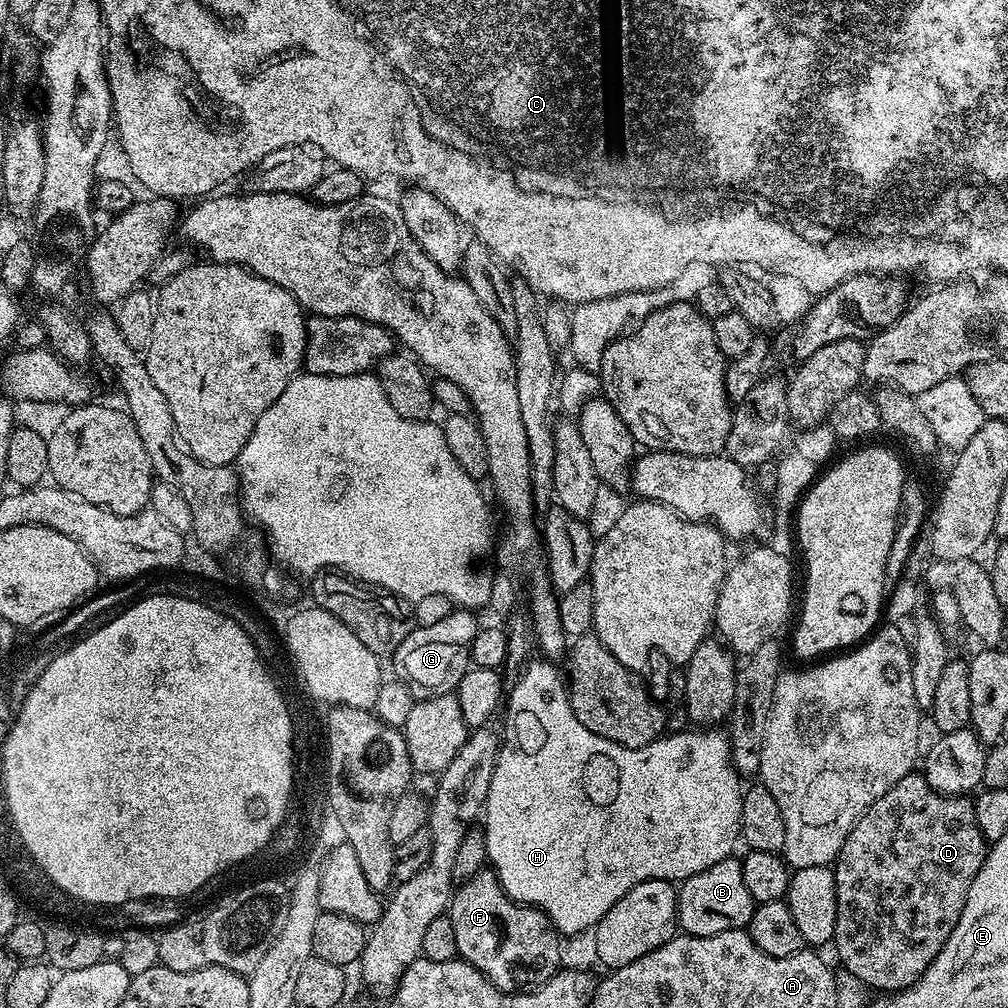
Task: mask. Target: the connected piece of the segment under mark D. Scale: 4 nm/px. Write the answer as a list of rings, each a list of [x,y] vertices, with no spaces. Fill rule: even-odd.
[[[909,774],[903,776],[882,798],[878,798],[868,807],[866,814],[850,830],[842,850],[836,855],[834,871],[836,873],[836,897],[838,898],[838,918],[836,919],[836,935],[834,937],[834,949],[840,955],[843,971],[849,972],[855,980],[860,981],[865,989],[877,988],[877,993],[891,994],[900,992],[903,988],[909,988],[914,982],[918,982],[920,975],[938,958],[942,946],[946,946],[946,938],[958,926],[958,918],[962,914],[962,906],[966,906],[966,894],[970,894],[970,882],[978,878],[978,870],[982,870],[984,859],[988,856],[989,845],[984,839],[982,830],[978,830],[978,818],[976,817],[975,803],[967,795],[944,795],[936,792],[928,785],[923,775]]]

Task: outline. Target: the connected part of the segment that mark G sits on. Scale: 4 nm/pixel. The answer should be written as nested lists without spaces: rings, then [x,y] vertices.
[[[454,610],[434,626],[413,627],[390,656],[390,660],[396,663],[397,670],[401,672],[399,675],[417,689],[425,688],[423,691],[428,694],[455,693],[461,678],[468,673],[470,646],[478,631],[478,623],[472,616],[475,615],[471,611]]]

